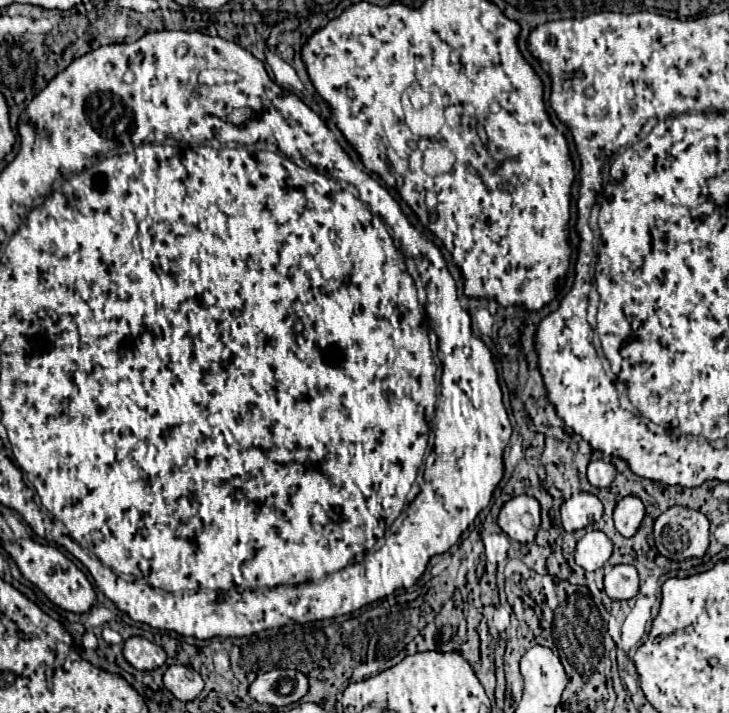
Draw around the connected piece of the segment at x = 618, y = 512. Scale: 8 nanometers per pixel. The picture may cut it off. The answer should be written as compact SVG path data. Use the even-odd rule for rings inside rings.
M625 497L617 503L613 519L615 519L615 529L623 535L623 537L633 537L639 531L639 525L645 517L645 507L641 503L639 497Z

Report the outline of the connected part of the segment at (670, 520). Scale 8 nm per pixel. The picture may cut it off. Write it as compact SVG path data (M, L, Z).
M671 507L655 519L655 545L671 561L703 557L709 549L709 519L687 507Z

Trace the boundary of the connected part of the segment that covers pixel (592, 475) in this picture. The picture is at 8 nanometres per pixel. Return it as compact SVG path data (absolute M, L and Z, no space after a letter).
M591 461L587 467L587 479L593 487L605 489L615 479L615 467L607 461Z

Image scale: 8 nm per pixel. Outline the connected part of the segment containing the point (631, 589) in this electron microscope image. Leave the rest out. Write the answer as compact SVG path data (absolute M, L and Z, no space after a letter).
M615 565L605 575L605 591L615 601L633 599L639 593L639 575L633 565Z

